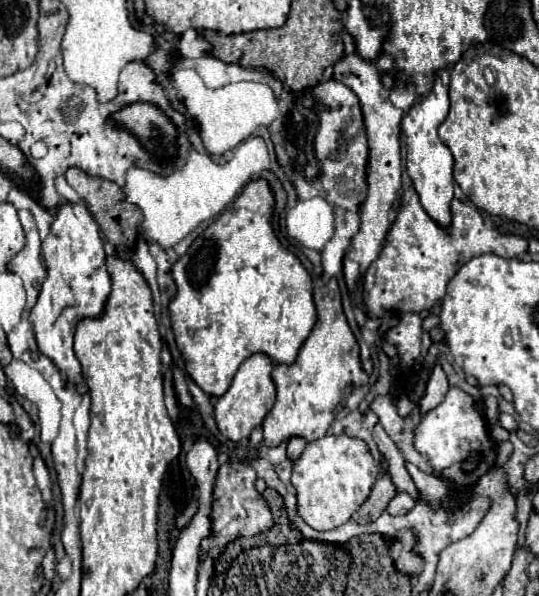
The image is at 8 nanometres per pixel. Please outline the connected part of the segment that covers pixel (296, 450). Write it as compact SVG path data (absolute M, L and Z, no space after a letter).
M291 437L291 439L287 439L287 457L289 457L291 461L299 459L305 443L307 443L307 441L305 441L303 437Z

